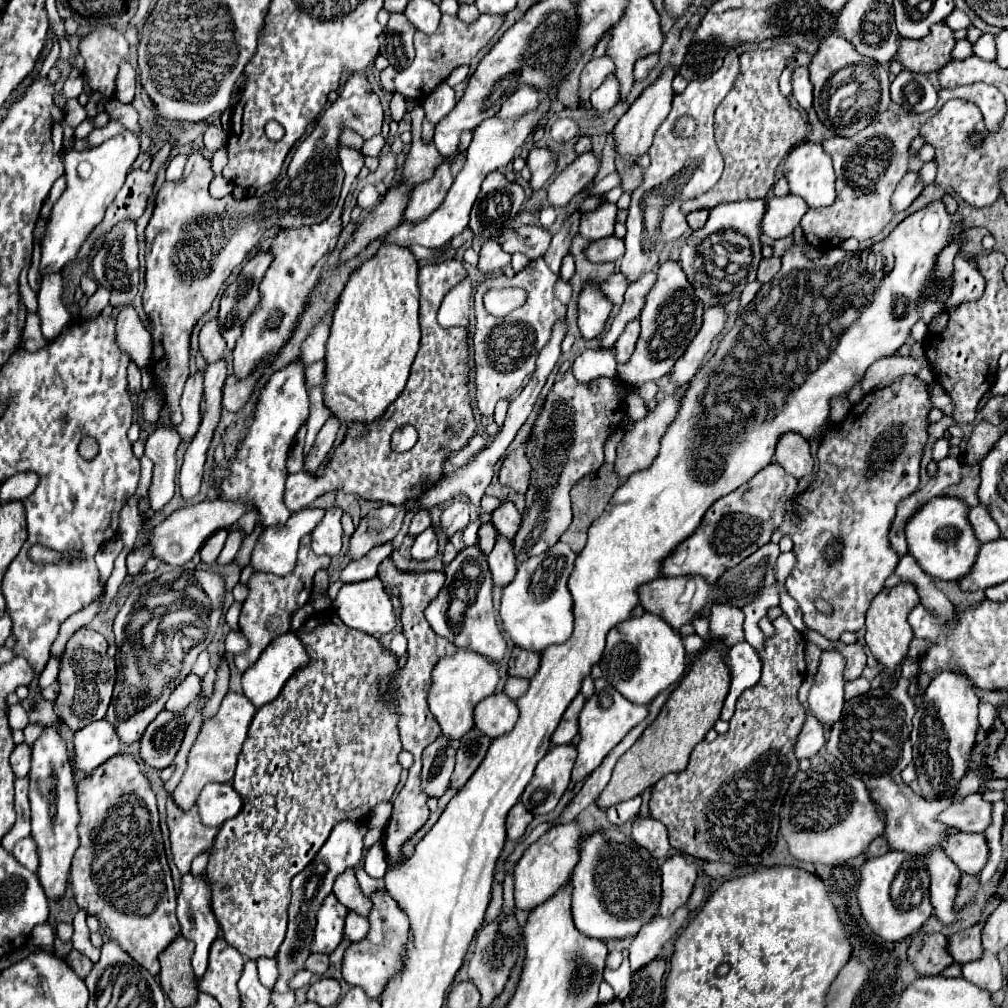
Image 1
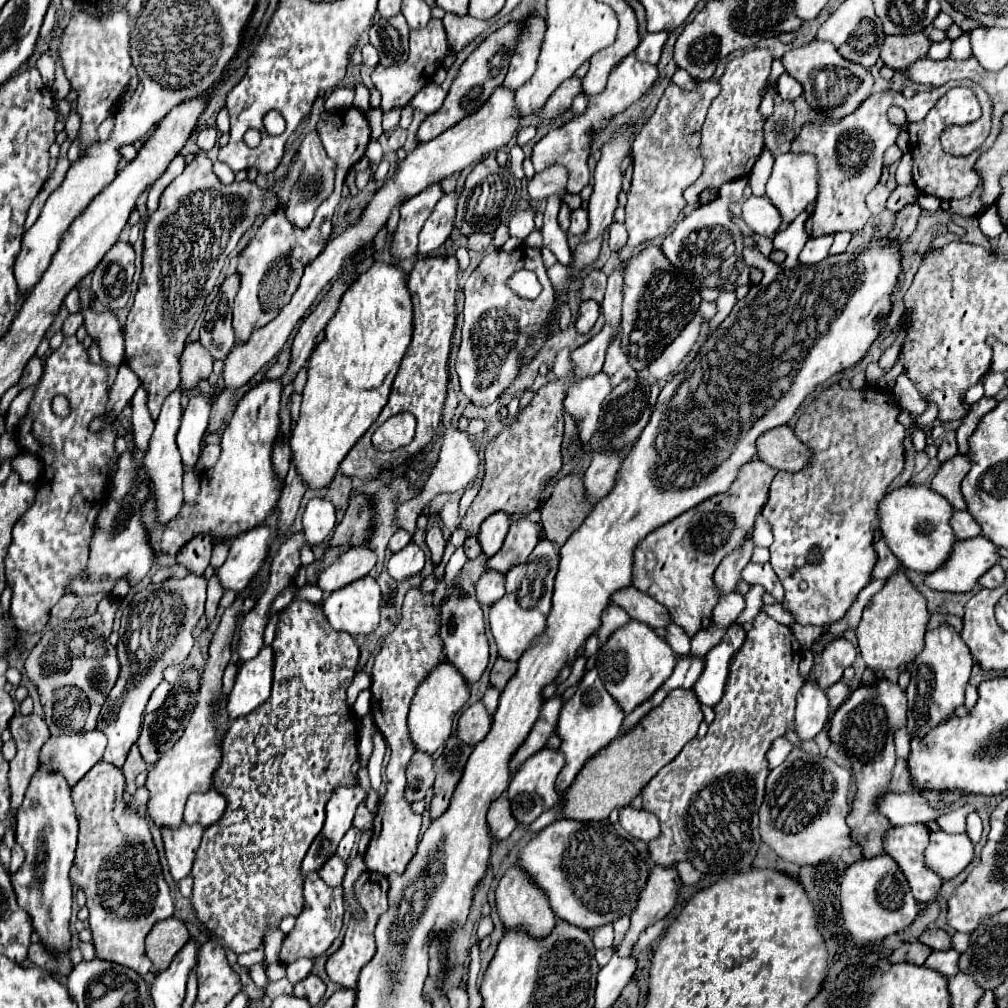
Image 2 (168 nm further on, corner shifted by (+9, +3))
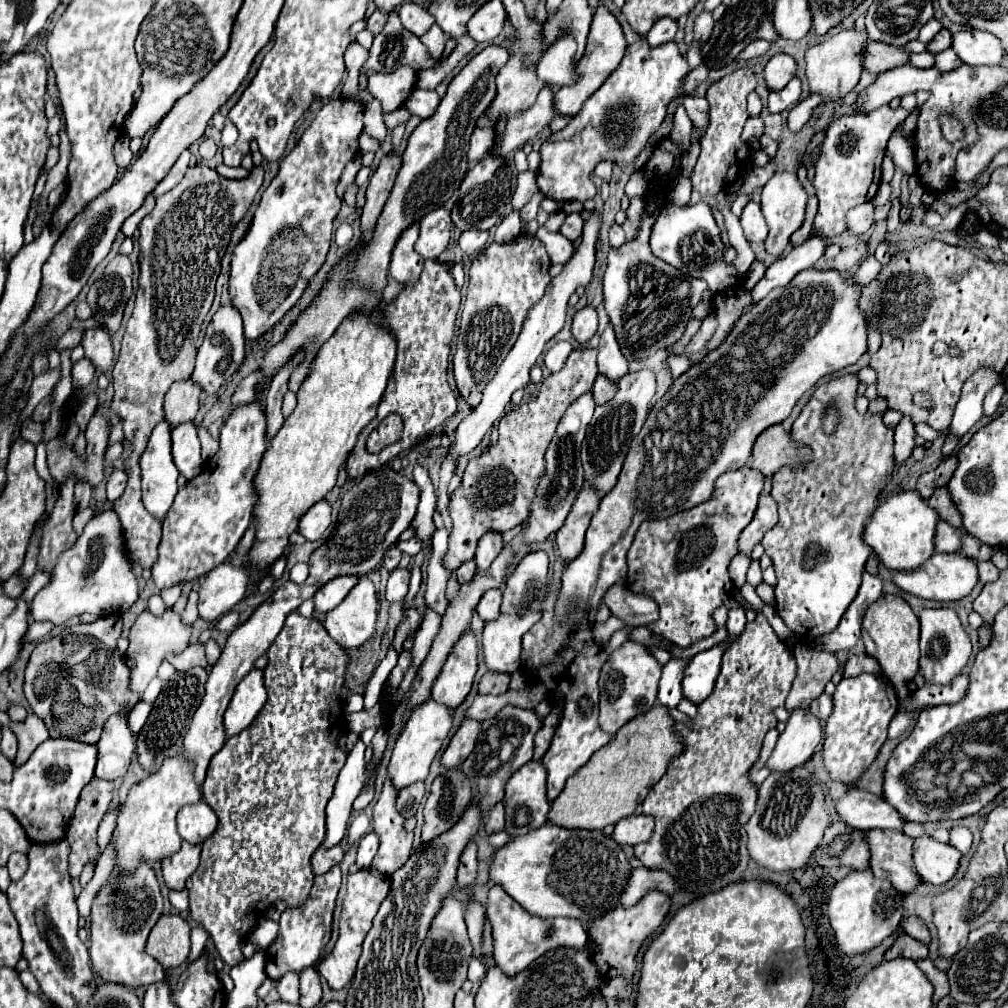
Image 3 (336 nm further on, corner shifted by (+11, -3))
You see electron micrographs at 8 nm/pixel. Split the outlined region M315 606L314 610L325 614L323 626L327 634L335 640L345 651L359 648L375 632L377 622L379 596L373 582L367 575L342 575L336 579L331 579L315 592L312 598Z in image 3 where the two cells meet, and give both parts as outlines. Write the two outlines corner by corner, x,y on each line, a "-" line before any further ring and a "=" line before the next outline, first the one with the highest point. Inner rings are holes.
342,575
331,579
315,592
312,600
315,604
314,610
326,615
330,610
336,608
343,602
343,599
351,592
351,589
359,582
358,575
=
362,575
343,602
326,613
323,626
345,651
359,648
375,632
378,608
378,591
367,575

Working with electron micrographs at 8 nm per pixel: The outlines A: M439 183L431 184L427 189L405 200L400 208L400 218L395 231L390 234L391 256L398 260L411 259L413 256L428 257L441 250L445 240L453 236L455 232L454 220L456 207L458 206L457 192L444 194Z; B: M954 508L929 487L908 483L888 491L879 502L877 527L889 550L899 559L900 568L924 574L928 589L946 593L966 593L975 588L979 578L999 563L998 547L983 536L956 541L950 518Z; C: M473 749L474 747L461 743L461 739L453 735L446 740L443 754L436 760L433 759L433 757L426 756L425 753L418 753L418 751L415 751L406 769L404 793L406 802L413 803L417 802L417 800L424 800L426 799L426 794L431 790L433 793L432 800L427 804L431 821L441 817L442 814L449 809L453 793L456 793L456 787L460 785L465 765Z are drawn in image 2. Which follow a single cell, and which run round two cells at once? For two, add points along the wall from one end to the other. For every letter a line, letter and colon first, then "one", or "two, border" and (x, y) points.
A: two, border (444, 195), (434, 204), (418, 231), (418, 254)
B: two, border (956, 541), (951, 547), (946, 560), (929, 573), (924, 574)
C: two, border (435, 760), (433, 763), (435, 777), (431, 789)

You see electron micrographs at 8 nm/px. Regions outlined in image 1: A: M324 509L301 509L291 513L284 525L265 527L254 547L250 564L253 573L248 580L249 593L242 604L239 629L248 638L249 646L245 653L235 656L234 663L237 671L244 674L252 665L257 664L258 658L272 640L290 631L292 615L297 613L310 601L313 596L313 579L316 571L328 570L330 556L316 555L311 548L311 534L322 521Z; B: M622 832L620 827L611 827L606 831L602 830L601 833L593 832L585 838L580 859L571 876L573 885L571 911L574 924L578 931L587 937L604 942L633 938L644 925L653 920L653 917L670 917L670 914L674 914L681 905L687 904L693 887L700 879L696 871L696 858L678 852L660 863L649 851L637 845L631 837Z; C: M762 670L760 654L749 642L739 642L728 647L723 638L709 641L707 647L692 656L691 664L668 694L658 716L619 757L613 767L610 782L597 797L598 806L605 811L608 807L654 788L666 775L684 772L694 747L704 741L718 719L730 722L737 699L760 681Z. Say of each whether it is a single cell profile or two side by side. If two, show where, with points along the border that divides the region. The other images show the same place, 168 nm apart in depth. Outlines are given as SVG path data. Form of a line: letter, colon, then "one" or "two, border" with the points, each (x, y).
A: two, border (310, 535), (307, 534), (300, 541), (296, 563), (291, 572), (284, 575), (255, 572)
B: two, border (660, 863), (661, 896), (657, 915)
C: two, border (729, 647), (726, 661), (729, 666), (730, 679), (727, 695), (720, 712), (721, 717)

